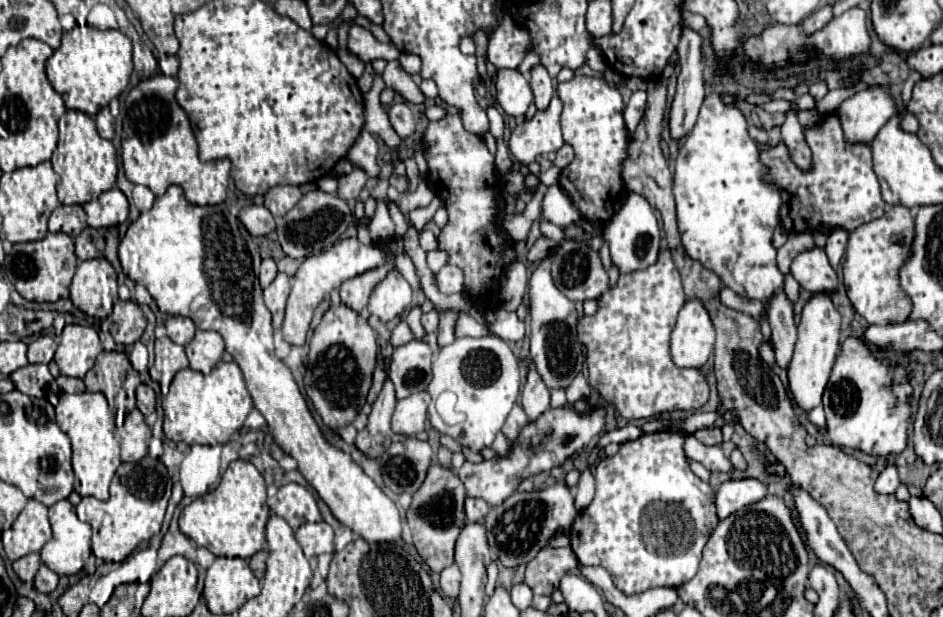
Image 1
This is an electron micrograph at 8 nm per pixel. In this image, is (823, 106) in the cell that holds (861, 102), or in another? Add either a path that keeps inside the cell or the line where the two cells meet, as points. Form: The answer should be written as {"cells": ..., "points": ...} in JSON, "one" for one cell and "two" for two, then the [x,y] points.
{"cells":"two","points":[[835,114],[836,109],[844,101],[853,97],[856,93],[871,87]]}

